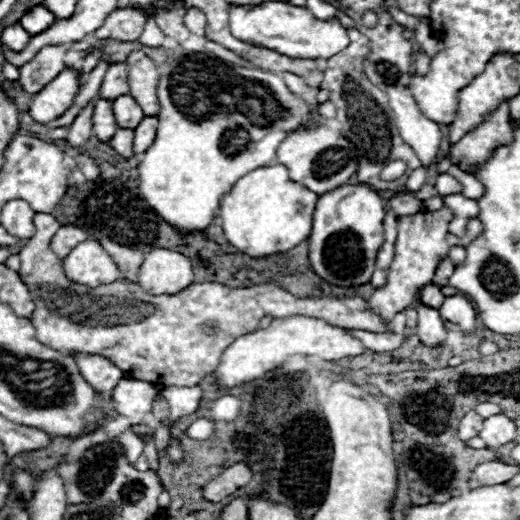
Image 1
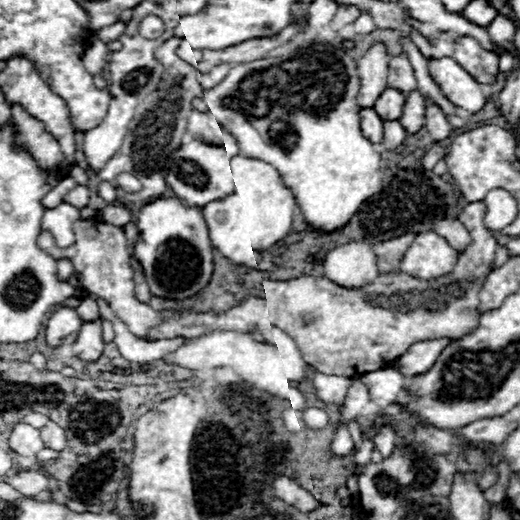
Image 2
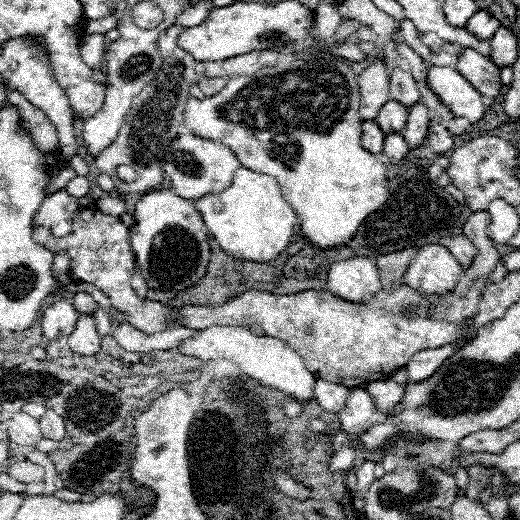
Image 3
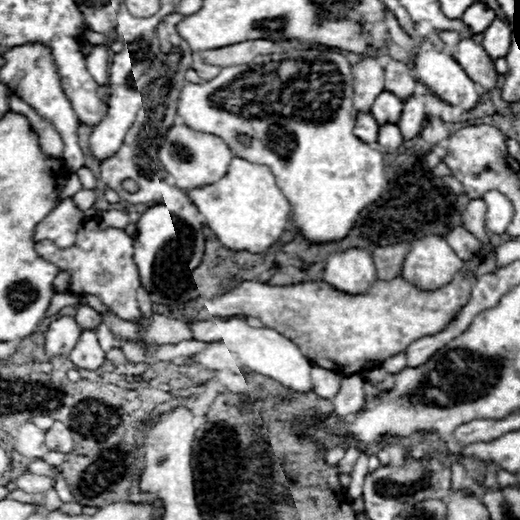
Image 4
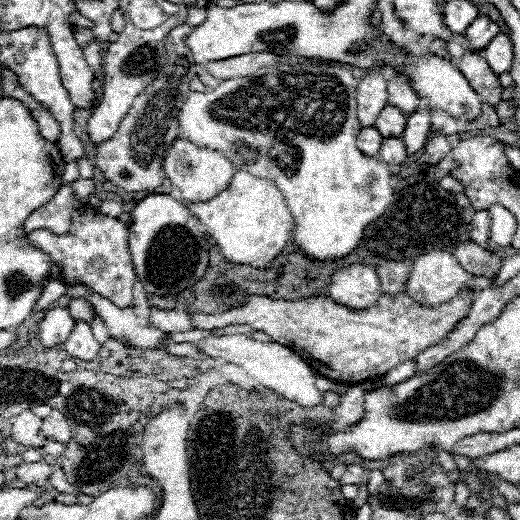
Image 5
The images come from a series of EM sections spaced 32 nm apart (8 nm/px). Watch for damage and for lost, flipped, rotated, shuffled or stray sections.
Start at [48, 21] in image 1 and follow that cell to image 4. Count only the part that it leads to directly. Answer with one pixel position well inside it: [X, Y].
[478, 18]

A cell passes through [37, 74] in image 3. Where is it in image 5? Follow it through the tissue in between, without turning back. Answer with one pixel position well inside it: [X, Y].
[28, 52]

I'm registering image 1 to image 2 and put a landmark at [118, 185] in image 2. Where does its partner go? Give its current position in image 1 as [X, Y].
[404, 175]

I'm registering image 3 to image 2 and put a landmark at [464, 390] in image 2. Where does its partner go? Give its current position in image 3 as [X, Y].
[467, 400]

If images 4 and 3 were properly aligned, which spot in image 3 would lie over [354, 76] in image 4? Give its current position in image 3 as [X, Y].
[358, 88]

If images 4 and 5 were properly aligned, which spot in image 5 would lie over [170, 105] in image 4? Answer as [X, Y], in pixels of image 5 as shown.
[174, 117]

